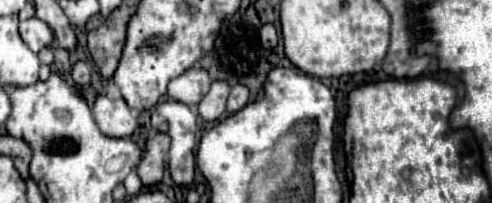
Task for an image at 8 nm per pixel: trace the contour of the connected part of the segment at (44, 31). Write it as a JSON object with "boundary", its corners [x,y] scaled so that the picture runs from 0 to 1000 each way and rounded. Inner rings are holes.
{"boundary":[[[73,79],[41,108],[41,177],[57,217],[57,236],[73,266],[85,236],[102,236],[110,207],[110,167],[106,167],[102,128],[93,128],[93,108],[77,99]]]}

